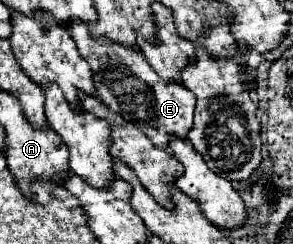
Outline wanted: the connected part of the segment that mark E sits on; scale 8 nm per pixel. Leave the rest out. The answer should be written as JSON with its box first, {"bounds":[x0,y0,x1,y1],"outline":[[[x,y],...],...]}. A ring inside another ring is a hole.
{"bounds":[68,20,196,148],"outline":[[[72,20],[68,24],[68,30],[80,54],[88,60],[94,72],[96,96],[112,112],[120,114],[124,120],[140,128],[158,148],[168,146],[170,134],[186,138],[188,130],[192,128],[192,114],[196,104],[196,96],[188,88],[184,88],[180,82],[162,80],[140,54],[140,50],[110,44],[110,40],[94,40],[82,20]]]}

